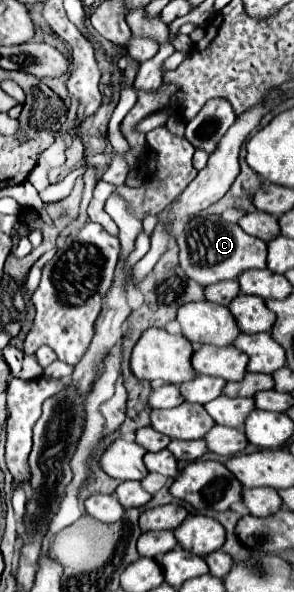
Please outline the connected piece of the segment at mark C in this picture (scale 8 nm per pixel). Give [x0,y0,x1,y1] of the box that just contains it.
[177,216,267,286]

